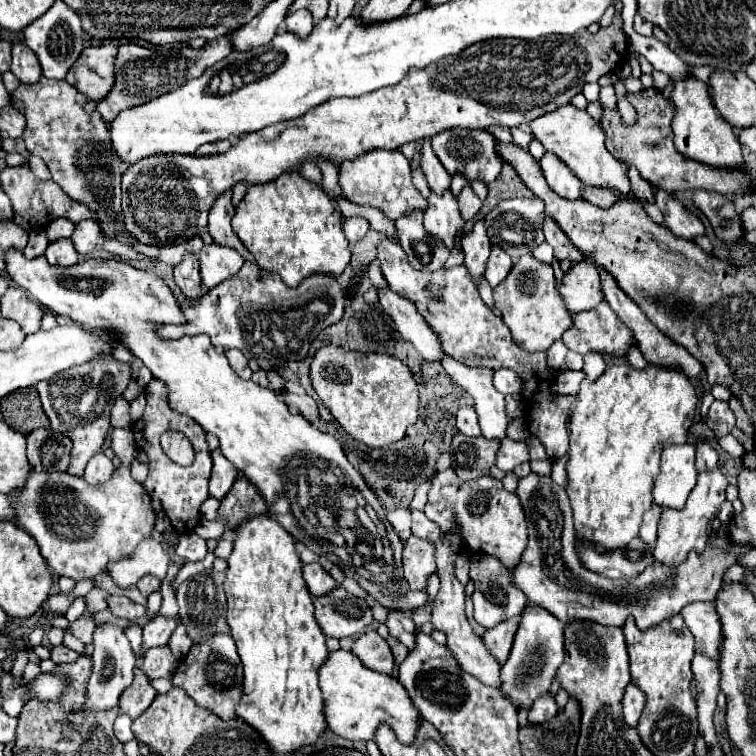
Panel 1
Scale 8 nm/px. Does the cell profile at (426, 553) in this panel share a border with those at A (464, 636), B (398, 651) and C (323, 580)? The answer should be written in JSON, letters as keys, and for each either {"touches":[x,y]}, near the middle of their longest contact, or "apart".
{"A":{"touches":[435,558]},"B":"apart","C":"apart"}

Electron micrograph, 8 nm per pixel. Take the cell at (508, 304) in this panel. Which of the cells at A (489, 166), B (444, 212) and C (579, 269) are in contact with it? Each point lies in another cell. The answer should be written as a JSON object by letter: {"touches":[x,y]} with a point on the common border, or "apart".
{"A":"apart","B":"apart","C":{"touches":[562,299]}}

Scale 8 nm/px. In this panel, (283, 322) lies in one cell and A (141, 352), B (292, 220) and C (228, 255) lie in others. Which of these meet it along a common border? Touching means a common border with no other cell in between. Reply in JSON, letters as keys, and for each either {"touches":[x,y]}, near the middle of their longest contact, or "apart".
{"A":{"touches":[185,335]},"B":{"touches":[287,284]},"C":{"touches":[228,278]}}

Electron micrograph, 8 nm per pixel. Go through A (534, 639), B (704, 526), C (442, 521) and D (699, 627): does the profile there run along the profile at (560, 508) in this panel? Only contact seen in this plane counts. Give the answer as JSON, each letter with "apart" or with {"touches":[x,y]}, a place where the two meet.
{"A":{"touches":[547,610]},"B":{"touches":[682,562]},"C":{"touches":[526,529]},"D":{"touches":[695,601]}}

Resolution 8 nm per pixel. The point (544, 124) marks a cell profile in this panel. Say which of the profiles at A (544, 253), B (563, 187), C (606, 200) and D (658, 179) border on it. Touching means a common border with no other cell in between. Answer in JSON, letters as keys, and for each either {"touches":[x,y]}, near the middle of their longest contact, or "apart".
{"A":"apart","B":{"touches":[566,165]},"C":{"touches":[597,186]},"D":{"touches":[608,149]}}

